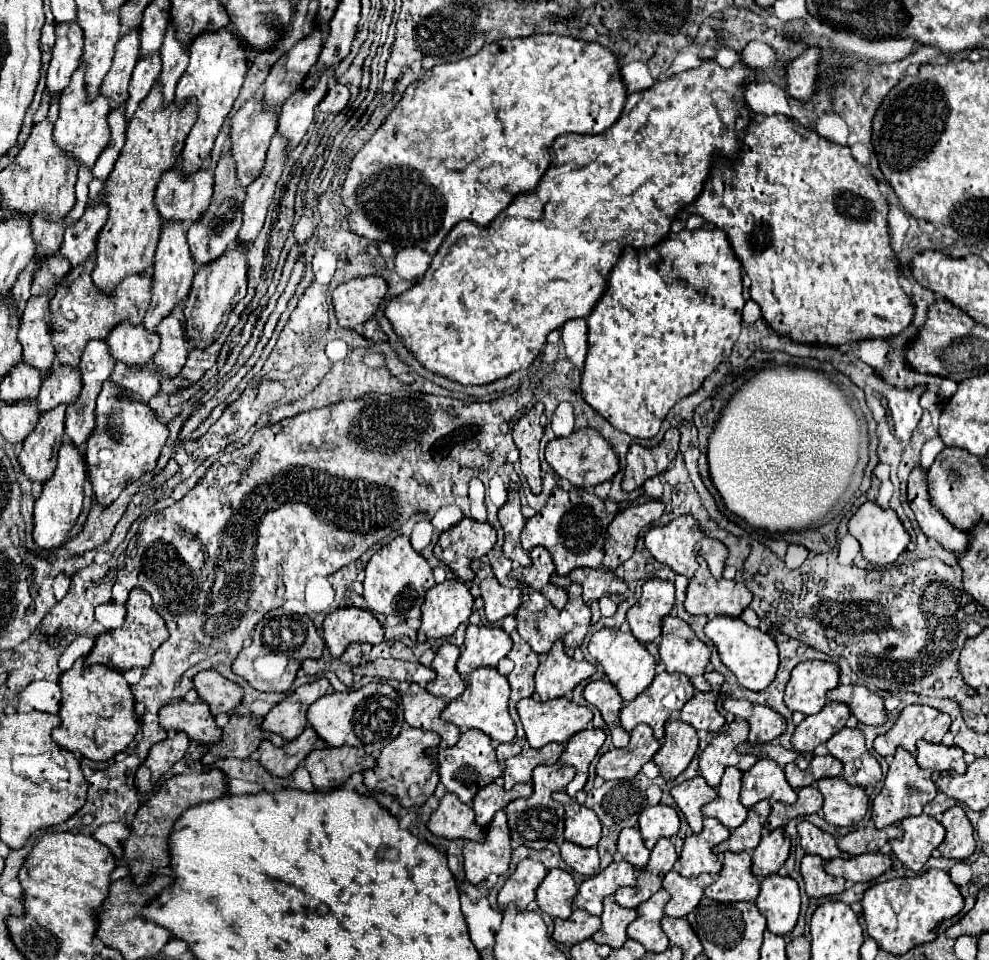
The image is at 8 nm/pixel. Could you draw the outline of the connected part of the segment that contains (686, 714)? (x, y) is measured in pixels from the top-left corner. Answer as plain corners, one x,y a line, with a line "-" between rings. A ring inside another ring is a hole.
707,672
705,680
711,684
711,690
709,692
697,692
679,710
679,718
683,722
691,724
695,730
717,732
725,724
725,718
715,708
715,700
719,696
719,688
723,684
723,676
719,672

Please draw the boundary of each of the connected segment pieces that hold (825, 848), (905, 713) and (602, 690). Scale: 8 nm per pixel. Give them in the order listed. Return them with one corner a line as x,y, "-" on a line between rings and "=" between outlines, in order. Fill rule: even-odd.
799,822
797,824
799,830
799,840
801,840
801,848
807,854
815,854
821,856
823,860
831,860
831,858
849,858
847,854
843,854
837,848
837,840
835,836
819,830
817,826
813,826
811,822
=
905,706
893,728
875,738
873,748
879,756
893,756
897,746
915,754
917,740
939,744
949,732
951,718
931,706
=
607,680
589,682
583,690
583,698
601,712
601,716
603,716
607,728
609,728
613,746
615,748
625,748
629,744
629,734
621,728
621,722
619,722
619,712
623,708
623,698
619,696
617,688

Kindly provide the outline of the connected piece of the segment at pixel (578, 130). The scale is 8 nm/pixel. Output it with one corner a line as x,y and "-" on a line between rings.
533,34
527,38
515,38
515,40
503,38
499,42
483,46
483,50
479,50
475,56
469,56
469,58
463,58
463,60
457,60
451,64
433,66
419,80
415,80
411,86
407,86
403,98
393,108
393,112
385,118
385,122
371,136
371,140
353,156
349,170
347,170
347,178
341,186
341,198
343,198
349,230
353,234
369,238
373,242
389,242
395,248
417,246
433,256
437,252
437,248
441,246
441,242
445,240
445,236
449,234
449,230
457,222
469,220
469,222
475,222
477,226
489,226
493,222
493,218
501,210
505,210
519,192
535,190
543,172
551,164
551,144
557,136
569,134
569,132
573,132
573,134
601,134
601,132
605,132
607,128
611,128
617,122
617,118
625,106
625,100
627,100
627,90
625,90
625,84
621,82
621,76
619,76
617,58
607,48
603,48
599,44
559,36
559,34

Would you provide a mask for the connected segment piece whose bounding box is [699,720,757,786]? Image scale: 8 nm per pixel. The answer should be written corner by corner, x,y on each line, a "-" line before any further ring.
745,720
731,722
701,752
699,768
701,768
701,776
707,780
709,786
719,786
725,768
735,766
741,772
745,772
757,762
755,756
739,754
735,750
737,744
743,744
747,740
747,734
749,734
749,726

